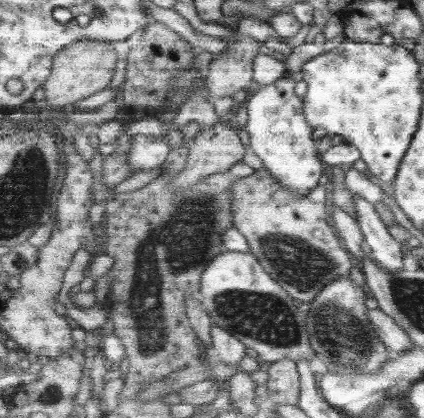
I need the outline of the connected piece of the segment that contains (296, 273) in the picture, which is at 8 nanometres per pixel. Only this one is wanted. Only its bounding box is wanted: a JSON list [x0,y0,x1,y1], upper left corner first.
[223,169,352,303]

